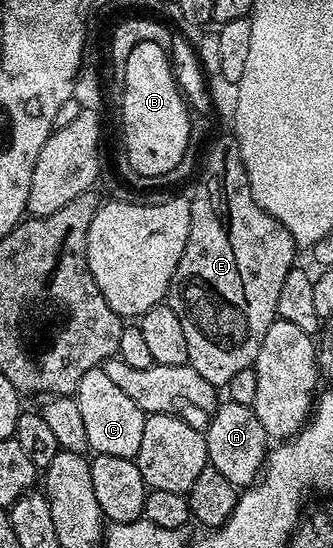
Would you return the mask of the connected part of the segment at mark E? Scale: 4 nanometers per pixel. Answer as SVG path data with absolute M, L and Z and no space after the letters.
M227 135L218 137L216 141L213 139L207 145L206 155L199 165L195 177L196 189L190 192L190 234L166 297L170 310L174 310L174 314L178 314L178 319L182 321L188 363L198 370L198 374L202 374L202 378L206 378L206 382L217 386L227 386L234 374L255 365L258 350L262 350L262 338L266 338L266 330L270 330L272 323L278 319L276 307L278 294L282 290L282 278L286 278L286 274L297 263L298 251L290 230L286 230L286 226L282 226L270 214L266 214L258 202L254 202L236 137Z

